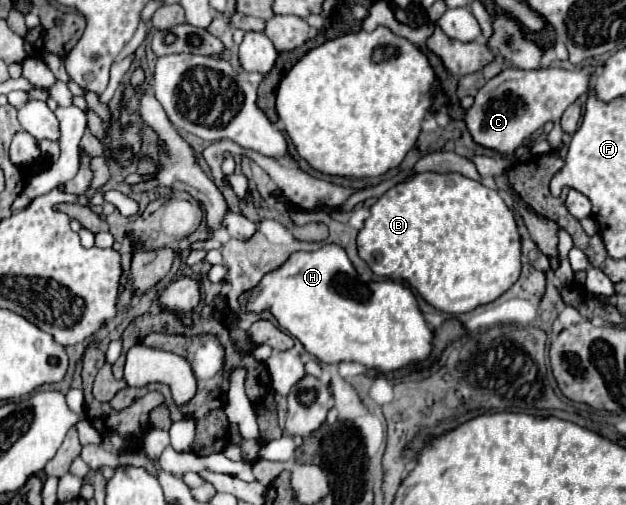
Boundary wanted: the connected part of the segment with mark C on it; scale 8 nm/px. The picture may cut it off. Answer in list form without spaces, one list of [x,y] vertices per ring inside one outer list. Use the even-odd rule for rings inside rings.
[[[505,68],[495,78],[487,80],[483,88],[479,88],[473,106],[465,112],[465,124],[471,134],[471,138],[485,148],[495,150],[497,154],[503,154],[503,158],[513,158],[515,150],[525,144],[535,130],[539,130],[545,122],[559,122],[561,114],[569,104],[573,104],[581,94],[587,92],[589,86],[589,70],[587,68],[575,68],[575,70],[563,70],[563,68],[543,68],[543,70],[517,70],[517,68]]]

